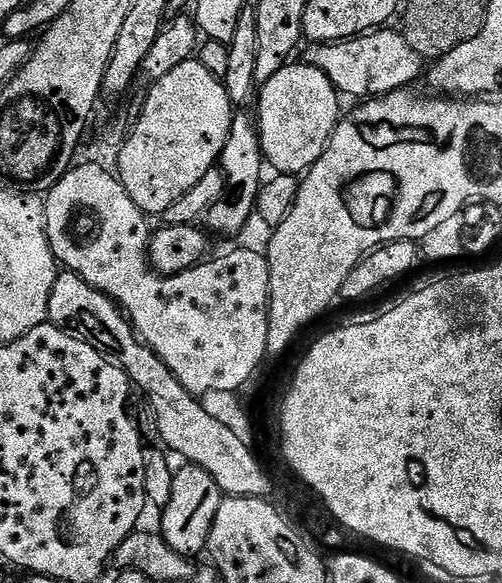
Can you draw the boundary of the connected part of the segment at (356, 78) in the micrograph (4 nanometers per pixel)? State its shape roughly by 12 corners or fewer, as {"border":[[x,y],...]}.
{"border":[[401,31],[305,45],[305,63],[358,98],[405,89],[424,58]]}

